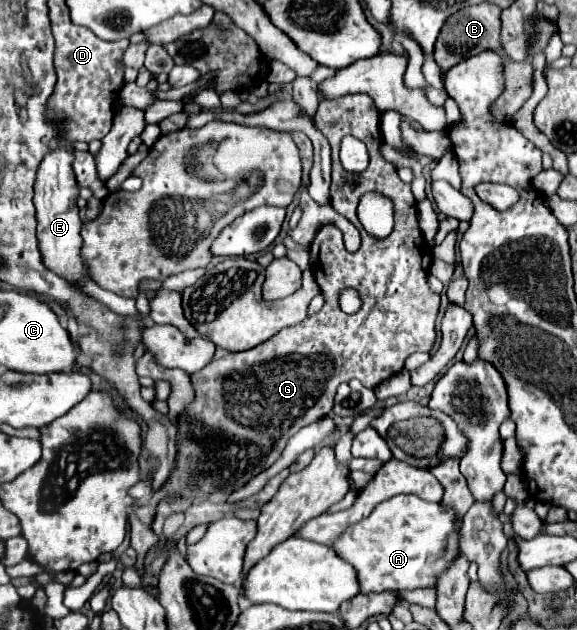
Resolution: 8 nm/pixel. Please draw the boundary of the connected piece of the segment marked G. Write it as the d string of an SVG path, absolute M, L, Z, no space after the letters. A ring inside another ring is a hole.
M346 94L336 100L322 100L314 120L316 120L316 128L328 138L332 146L330 204L338 214L344 214L360 230L362 246L356 254L350 254L344 248L342 232L338 228L334 226L320 228L320 232L316 234L310 246L310 268L320 286L320 292L324 294L322 310L316 316L300 322L298 326L280 330L276 336L272 336L268 342L256 348L226 354L224 358L212 360L206 368L192 374L192 386L196 390L196 398L178 418L178 434L182 438L178 446L178 468L174 470L170 480L152 496L152 500L146 506L130 514L130 546L137 552L134 567L141 577L144 575L145 555L158 541L158 537L152 534L150 527L152 516L154 516L154 506L158 500L172 496L172 494L180 494L180 492L192 498L206 498L214 490L230 494L232 490L242 488L252 476L260 474L262 470L266 470L278 460L290 436L294 436L302 426L308 426L324 418L332 410L336 388L342 382L358 378L364 386L376 388L378 384L388 380L392 374L400 372L404 368L404 360L412 352L430 352L436 342L434 322L436 322L436 314L440 306L440 294L434 294L426 282L426 274L432 262L432 252L418 228L418 210L416 210L416 200L410 192L410 184L402 184L402 180L396 174L396 168L384 158L380 158L380 128L378 128L376 104L372 102L372 98L368 98L368 94ZM346 134L356 136L368 146L370 164L362 174L348 174L340 166L338 150L340 150L340 140ZM366 192L382 194L390 198L394 204L394 230L388 238L370 236L362 228L362 224L356 220L356 206ZM346 288L356 290L362 300L360 310L354 314L342 312L338 304L338 296Z

